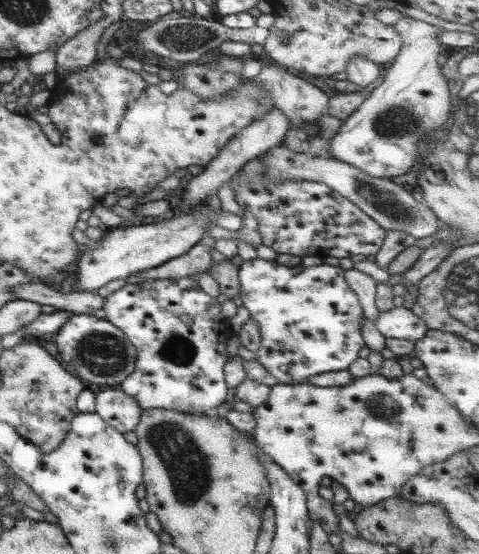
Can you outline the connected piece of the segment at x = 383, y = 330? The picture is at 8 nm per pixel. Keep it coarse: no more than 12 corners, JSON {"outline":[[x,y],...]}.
{"outline":[[403,306],[379,312],[373,324],[385,338],[413,343],[428,329]]}

